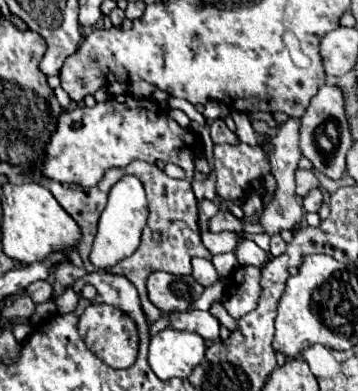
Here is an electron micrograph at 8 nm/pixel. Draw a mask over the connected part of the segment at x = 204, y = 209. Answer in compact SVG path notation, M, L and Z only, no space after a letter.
M202 201L198 205L198 225L200 225L200 231L204 233L208 229L208 221L218 213L218 207L212 203L212 201Z

